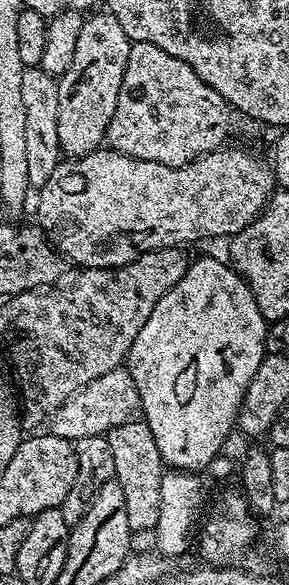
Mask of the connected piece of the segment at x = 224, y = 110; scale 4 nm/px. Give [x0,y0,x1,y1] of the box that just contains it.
[106,43,232,167]

